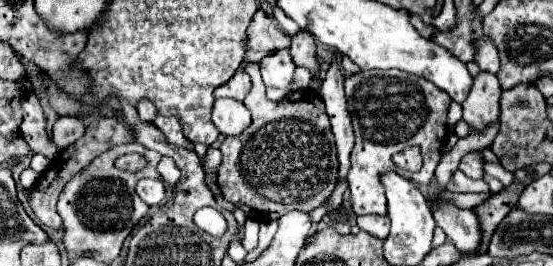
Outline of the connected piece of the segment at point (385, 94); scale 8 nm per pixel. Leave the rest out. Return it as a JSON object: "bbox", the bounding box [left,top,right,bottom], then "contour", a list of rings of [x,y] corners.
{"bbox":[345,71,451,215],"contour":[[[361,71],[345,79],[345,95],[349,103],[349,113],[353,117],[355,147],[351,151],[351,171],[349,193],[351,211],[355,215],[385,215],[385,189],[379,181],[381,169],[397,169],[393,163],[393,153],[403,151],[411,145],[421,147],[423,169],[417,173],[407,171],[407,179],[427,185],[433,179],[435,167],[441,157],[441,147],[447,135],[447,109],[451,97],[435,87],[427,79],[403,73],[403,71]]]}

